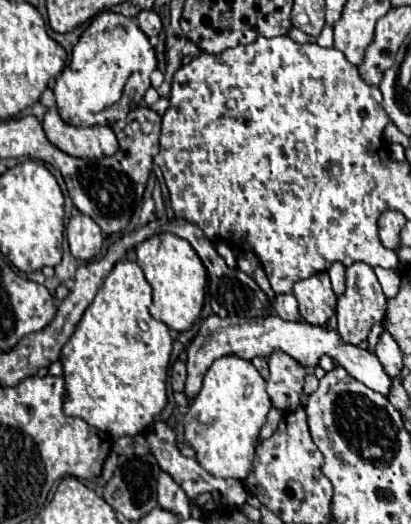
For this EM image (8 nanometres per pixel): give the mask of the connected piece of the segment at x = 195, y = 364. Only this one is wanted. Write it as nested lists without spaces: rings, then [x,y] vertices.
[[[212,314],[202,322],[196,338],[192,340],[192,344],[188,348],[188,364],[186,364],[188,380],[186,380],[184,392],[190,396],[190,400],[194,400],[202,388],[202,378],[204,378],[206,370],[220,356],[240,356],[244,360],[252,360],[256,356],[270,356],[274,350],[284,350],[288,356],[292,356],[306,368],[314,368],[318,364],[318,360],[326,354],[332,358],[332,362],[336,366],[342,366],[352,378],[356,378],[358,382],[366,384],[368,388],[372,388],[384,396],[388,396],[388,390],[392,386],[392,380],[384,372],[376,354],[370,354],[368,350],[360,350],[358,346],[340,340],[340,334],[336,332],[336,328],[314,326],[308,322],[286,322],[276,314],[258,316],[258,318],[248,318],[248,316],[220,318],[220,316]]]

